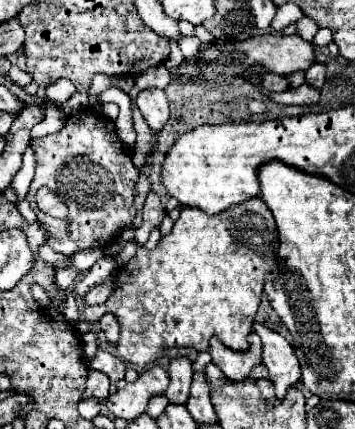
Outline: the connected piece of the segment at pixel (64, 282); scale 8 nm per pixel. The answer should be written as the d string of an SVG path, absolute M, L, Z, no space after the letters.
M63 267L63 269L57 269L57 275L55 275L55 285L59 289L69 289L73 285L73 281L77 279L77 271L73 267Z

